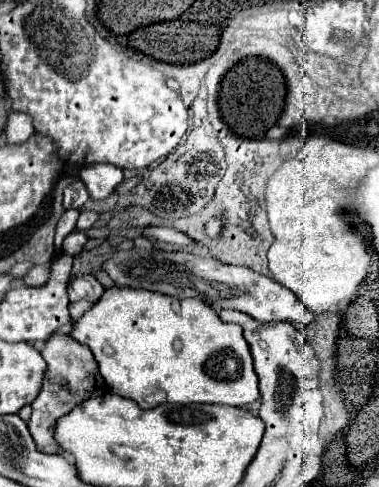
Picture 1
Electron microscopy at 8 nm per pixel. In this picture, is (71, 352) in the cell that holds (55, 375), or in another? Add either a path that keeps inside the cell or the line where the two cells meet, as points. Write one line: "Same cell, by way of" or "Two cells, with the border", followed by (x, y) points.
Same cell, by way of (61, 360)

